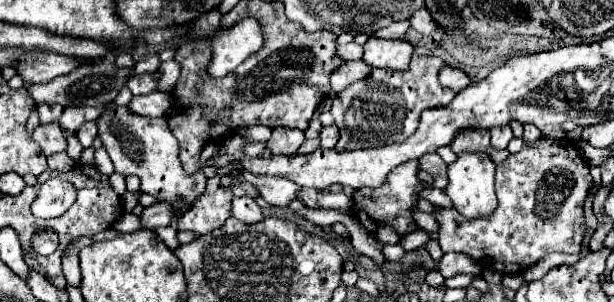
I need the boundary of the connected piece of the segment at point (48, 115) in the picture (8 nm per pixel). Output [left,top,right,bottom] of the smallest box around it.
[37,104,63,124]

